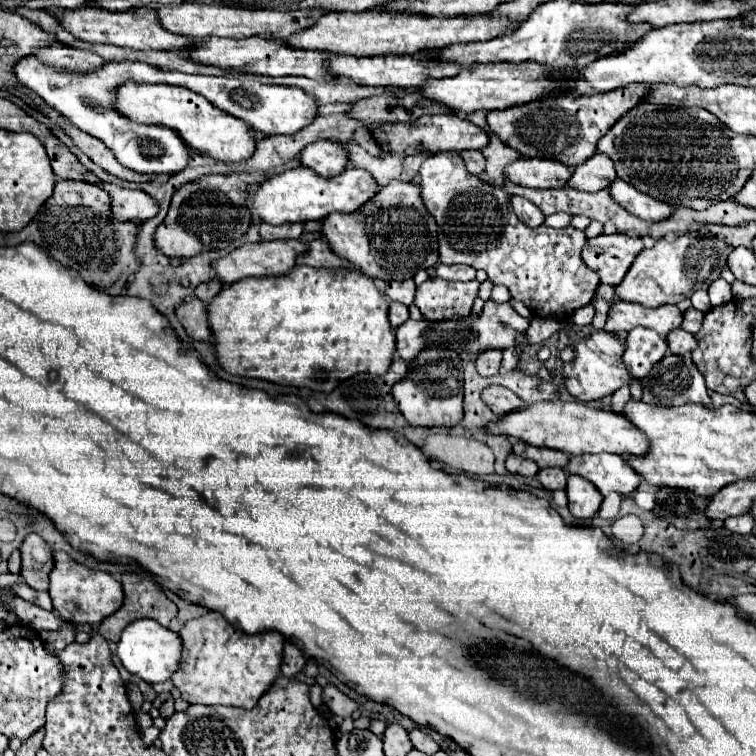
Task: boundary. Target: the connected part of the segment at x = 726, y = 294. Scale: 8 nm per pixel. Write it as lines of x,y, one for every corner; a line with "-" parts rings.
717,279
711,283
709,287
709,297
711,297
711,305
725,305
733,299
731,295
731,285
725,279

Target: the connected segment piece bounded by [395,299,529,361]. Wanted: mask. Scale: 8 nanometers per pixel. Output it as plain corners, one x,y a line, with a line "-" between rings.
493,299
485,301
485,307
479,315
467,315
467,317
453,317
445,321
429,321
425,317
421,319
407,319
401,327
395,329
397,333
397,355
405,361
413,361
417,353
431,349
431,347
447,347
459,353
461,357
475,359
485,349
507,349
509,345
515,345
519,335
523,335
529,327
529,319
523,319
513,311
509,303
495,303

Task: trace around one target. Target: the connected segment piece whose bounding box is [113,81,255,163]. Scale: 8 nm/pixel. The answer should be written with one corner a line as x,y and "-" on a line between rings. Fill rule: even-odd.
125,81
115,91
113,109
121,113
123,117
145,123
145,125
165,125
195,151
209,155
217,161
225,163
237,163
253,155
255,151
255,131
241,123
239,119
221,113
215,105
211,105
205,97
185,89
185,87
173,87
173,85
137,85
133,81

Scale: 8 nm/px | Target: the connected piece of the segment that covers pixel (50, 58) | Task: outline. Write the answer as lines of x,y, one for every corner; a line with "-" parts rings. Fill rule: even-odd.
61,43
41,47
41,49
37,49
35,55
47,67
53,67
57,71
71,71
71,73
79,73
79,75
97,71
105,63
105,59
93,51
75,49
75,47
67,47

